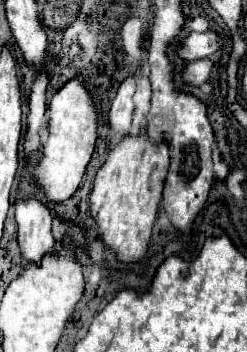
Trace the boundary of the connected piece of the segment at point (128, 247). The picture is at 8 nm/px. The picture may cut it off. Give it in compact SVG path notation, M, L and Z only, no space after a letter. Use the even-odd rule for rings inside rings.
M128 135L112 147L106 163L94 179L90 193L90 215L98 227L98 239L116 253L120 263L138 263L148 249L152 225L162 199L162 185L170 155L166 143L154 145L148 135Z

